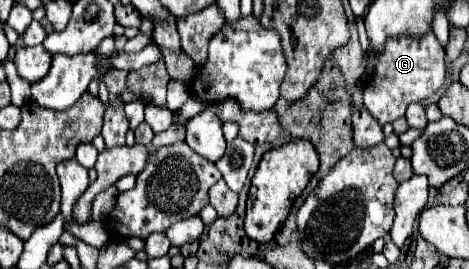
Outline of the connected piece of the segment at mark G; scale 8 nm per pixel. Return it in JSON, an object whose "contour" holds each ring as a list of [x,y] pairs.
{"contour":[[[434,31],[426,37],[402,35],[386,41],[386,49],[378,53],[378,63],[374,67],[372,83],[363,91],[363,104],[382,125],[392,123],[404,115],[406,107],[414,101],[424,101],[432,97],[444,83],[446,63],[444,47],[436,39]]]}

